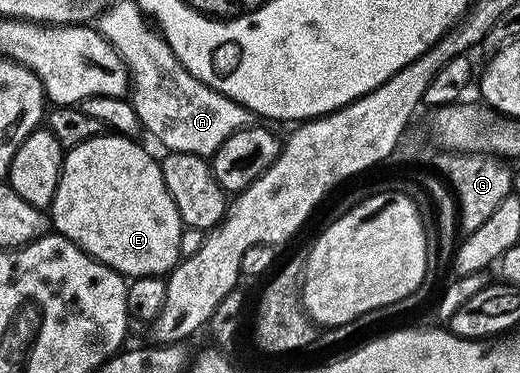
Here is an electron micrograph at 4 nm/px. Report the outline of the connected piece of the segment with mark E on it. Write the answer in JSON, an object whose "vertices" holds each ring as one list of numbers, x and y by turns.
{"vertices":[[100,135,70,148,61,162,61,178,53,196,51,225,62,237,71,239,96,261,110,265,126,278,159,277,168,274,182,260,181,216,163,183,161,162,132,137]]}

